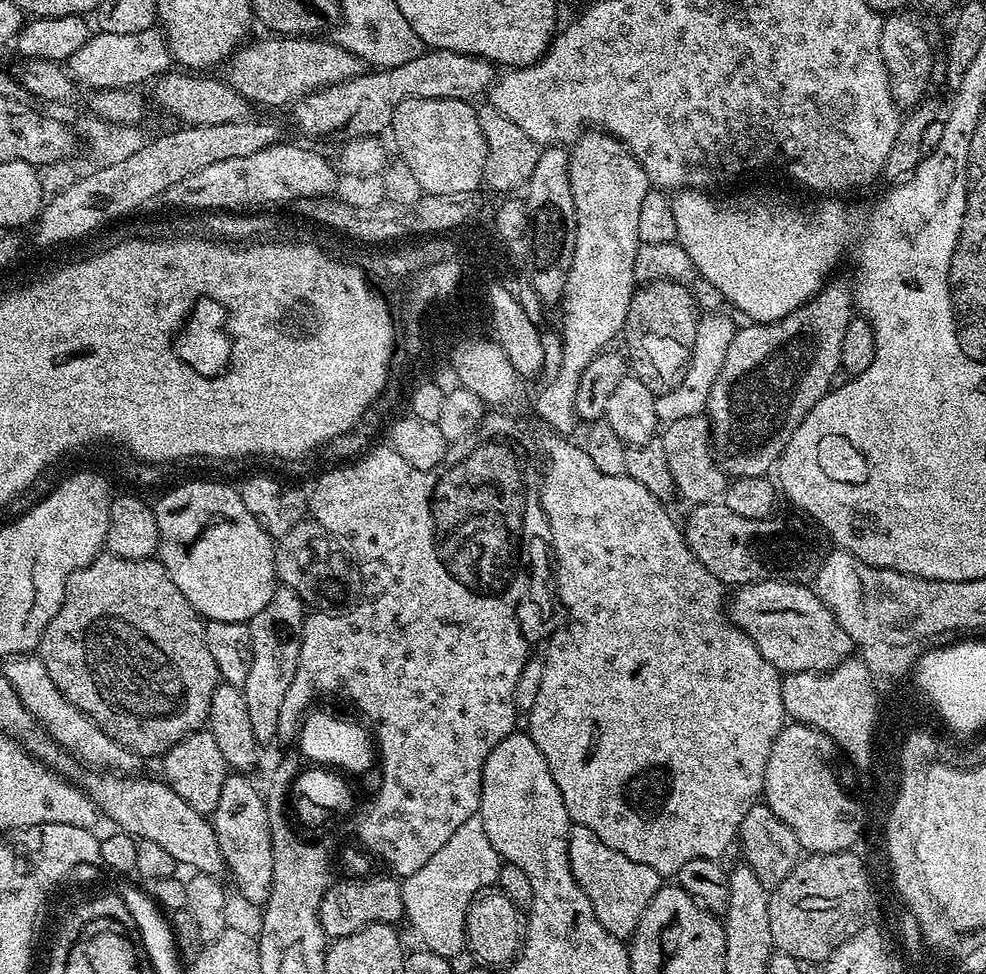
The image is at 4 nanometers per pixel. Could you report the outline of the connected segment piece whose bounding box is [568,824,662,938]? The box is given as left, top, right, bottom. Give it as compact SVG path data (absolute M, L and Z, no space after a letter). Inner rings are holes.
M581 824L571 825L568 834L568 857L574 878L578 886L582 886L586 898L590 898L590 906L594 906L598 922L602 922L602 926L610 934L621 938L633 936L642 914L646 914L646 906L650 906L662 887L659 874L650 870L650 866L634 862L626 858L626 854L606 846L592 828Z

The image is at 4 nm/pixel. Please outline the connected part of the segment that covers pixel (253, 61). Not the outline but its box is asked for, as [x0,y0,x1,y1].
[225,36,364,106]

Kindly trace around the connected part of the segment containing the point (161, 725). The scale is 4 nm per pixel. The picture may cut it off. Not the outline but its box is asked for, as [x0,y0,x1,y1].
[38,554,221,758]

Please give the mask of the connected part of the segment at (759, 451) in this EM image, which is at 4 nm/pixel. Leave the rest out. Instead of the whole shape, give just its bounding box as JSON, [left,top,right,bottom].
[706,278,854,477]

